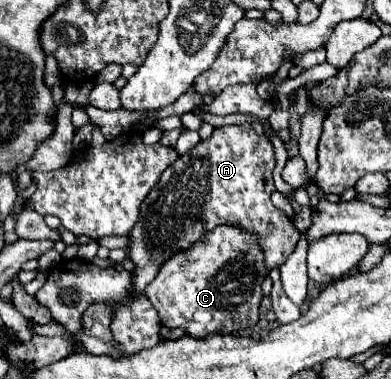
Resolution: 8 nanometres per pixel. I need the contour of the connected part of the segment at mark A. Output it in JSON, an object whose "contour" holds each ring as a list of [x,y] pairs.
{"contour":[[[250,124],[218,126],[210,138],[200,140],[192,150],[180,154],[150,190],[140,206],[136,226],[128,232],[130,260],[134,262],[130,270],[132,294],[140,296],[172,254],[188,250],[204,232],[220,224],[254,232],[264,252],[264,266],[268,270],[282,266],[294,252],[300,232],[292,230],[292,222],[270,202],[270,194],[276,190],[272,180],[274,166],[276,156],[270,138],[256,134]]]}

